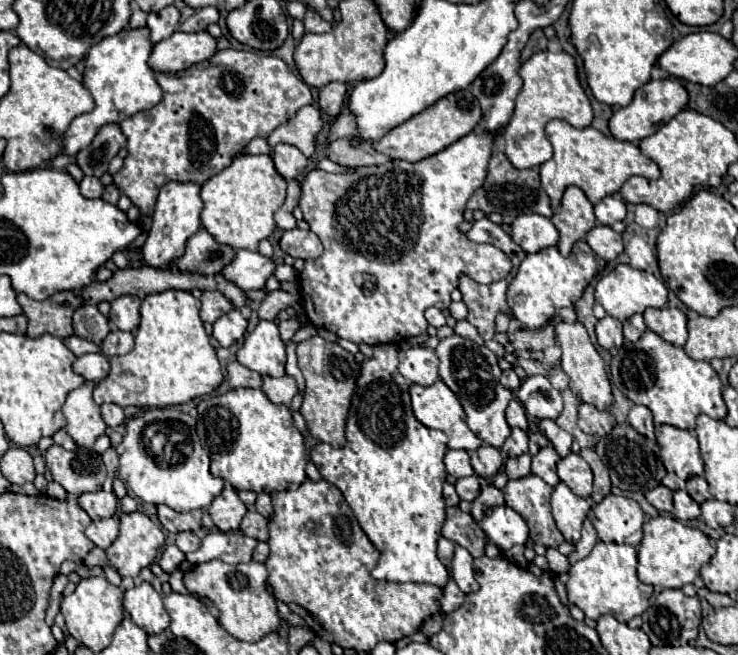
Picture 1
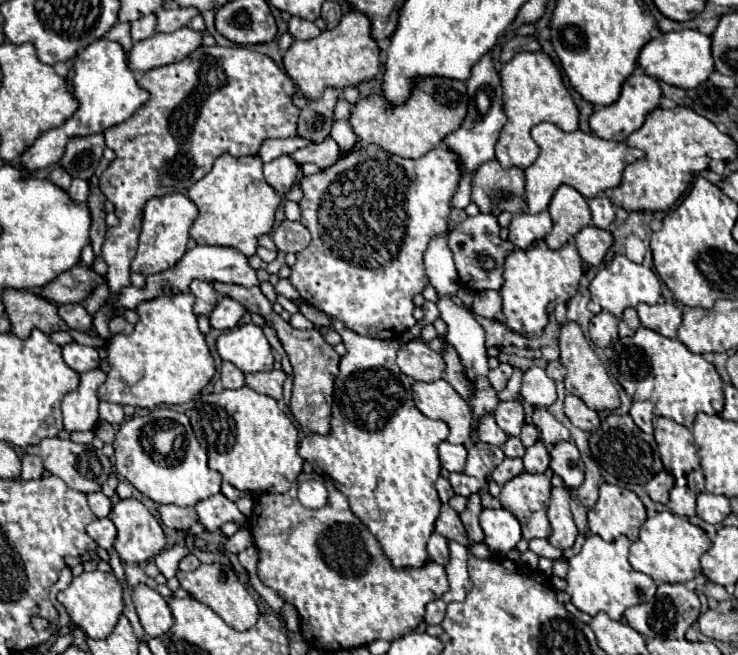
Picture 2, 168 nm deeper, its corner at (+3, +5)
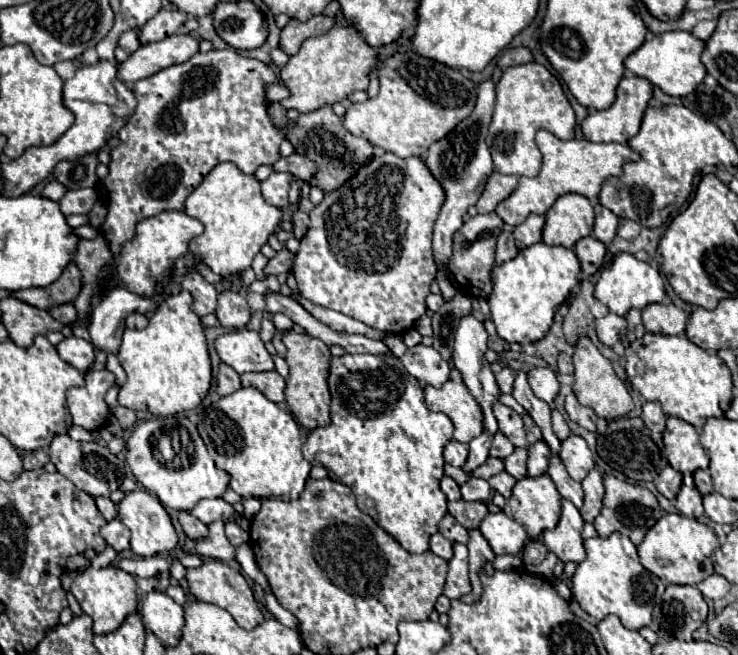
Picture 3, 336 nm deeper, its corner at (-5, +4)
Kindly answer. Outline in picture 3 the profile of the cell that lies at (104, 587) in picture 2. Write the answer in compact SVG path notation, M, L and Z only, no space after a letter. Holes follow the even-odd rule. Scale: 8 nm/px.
M108 565L108 567L102 567L102 569L94 569L94 567L88 567L86 571L82 571L70 591L74 593L76 601L80 603L80 609L92 617L94 621L94 633L96 635L104 635L104 633L112 633L120 627L120 623L126 619L126 615L130 615L132 611L136 611L136 603L138 603L138 597L136 597L136 581L130 573L114 567L114 565Z

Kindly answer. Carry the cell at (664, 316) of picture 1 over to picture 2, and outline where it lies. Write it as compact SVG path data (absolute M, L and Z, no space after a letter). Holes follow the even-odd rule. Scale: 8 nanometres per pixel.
M658 302L654 306L640 304L638 316L640 316L642 326L646 326L666 338L676 338L676 332L682 324L682 312L674 304L668 304L668 302Z

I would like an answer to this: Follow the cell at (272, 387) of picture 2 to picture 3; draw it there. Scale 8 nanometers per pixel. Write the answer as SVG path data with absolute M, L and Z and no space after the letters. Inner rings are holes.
M278 371L244 373L240 379L242 379L242 387L254 387L260 393L264 393L268 399L272 399L274 403L284 401L284 385L286 385L286 381L280 377Z

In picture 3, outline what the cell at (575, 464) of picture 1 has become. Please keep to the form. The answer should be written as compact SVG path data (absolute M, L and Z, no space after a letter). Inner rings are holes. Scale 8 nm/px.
M570 435L562 441L560 457L574 481L582 481L588 471L594 469L594 457L588 449L588 443L578 435Z

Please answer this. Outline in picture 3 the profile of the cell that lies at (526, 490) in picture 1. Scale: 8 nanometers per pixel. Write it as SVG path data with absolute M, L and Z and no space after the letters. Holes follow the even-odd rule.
M540 475L540 477L524 477L522 481L518 481L512 489L512 497L508 499L508 513L514 521L518 521L528 537L536 539L540 537L540 533L544 529L554 529L558 519L560 519L560 493L554 485L554 481L548 475Z

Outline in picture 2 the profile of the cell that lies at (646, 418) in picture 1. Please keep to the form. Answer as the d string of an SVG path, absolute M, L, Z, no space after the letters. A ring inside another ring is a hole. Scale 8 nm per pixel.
M648 400L646 402L632 402L632 408L630 408L632 420L646 434L652 434L652 410L654 410L654 404Z

